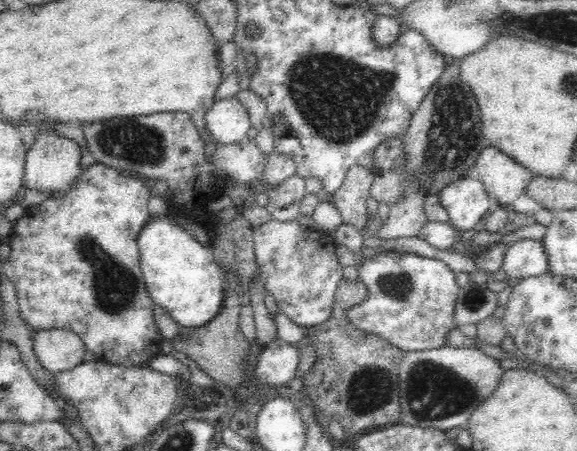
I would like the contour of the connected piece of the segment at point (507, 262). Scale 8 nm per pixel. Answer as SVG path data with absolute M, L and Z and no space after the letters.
M523 239L505 249L498 276L519 281L547 272L547 256L545 256L542 241Z

